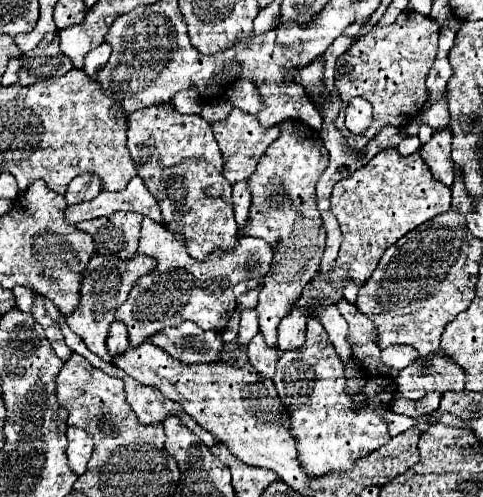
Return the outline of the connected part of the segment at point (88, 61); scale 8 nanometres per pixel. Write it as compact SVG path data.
M101 44L99 48L91 50L91 52L85 56L85 66L83 66L85 74L93 78L93 76L107 64L109 54L111 54L111 46L109 46L109 44Z

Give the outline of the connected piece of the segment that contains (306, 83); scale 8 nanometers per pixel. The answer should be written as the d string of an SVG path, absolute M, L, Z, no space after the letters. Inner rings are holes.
M315 60L313 64L309 64L297 72L295 82L301 84L307 90L307 94L323 94L325 90L323 90L321 76L323 76L323 64Z

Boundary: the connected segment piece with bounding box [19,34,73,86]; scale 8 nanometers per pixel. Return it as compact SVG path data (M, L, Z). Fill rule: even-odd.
M47 34L37 48L31 52L33 56L23 54L19 58L21 70L19 70L19 84L35 84L39 80L63 76L69 70L73 70L71 60L59 50L59 36L57 34Z

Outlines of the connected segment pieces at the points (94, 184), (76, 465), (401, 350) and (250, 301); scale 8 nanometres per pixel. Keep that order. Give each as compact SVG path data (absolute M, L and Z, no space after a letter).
M83 174L83 176L77 176L71 180L71 184L65 192L65 200L67 200L67 206L73 206L79 202L93 200L99 192L101 192L99 178L93 174Z
M73 426L67 428L67 440L69 440L67 460L69 460L71 472L75 472L75 474L81 476L85 472L85 466L87 466L89 458L91 458L93 440L91 440L91 436L85 430L73 428Z
M389 346L381 352L381 360L389 366L389 368L395 368L395 370L401 370L405 368L407 364L411 364L419 354L415 352L415 348L409 348L409 346Z
M251 290L251 292L245 292L243 296L239 296L237 298L237 312L253 310L257 306L257 294L259 294L259 290Z

